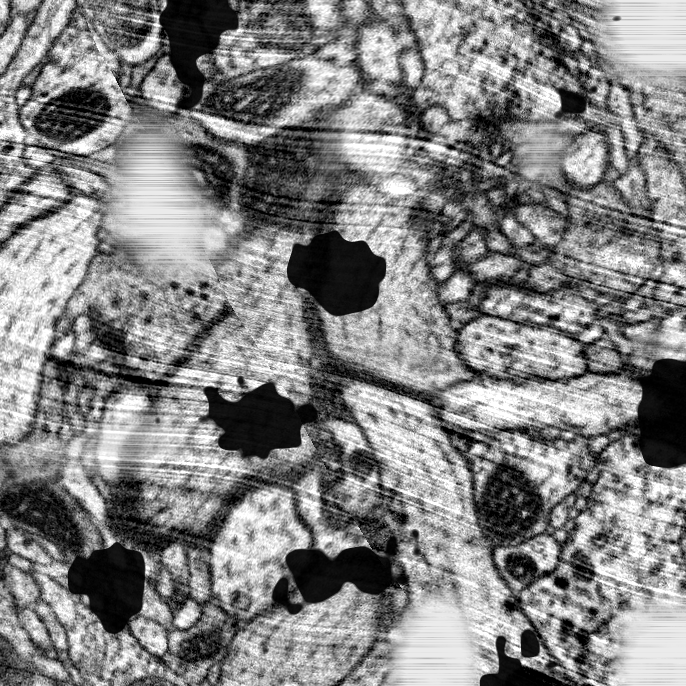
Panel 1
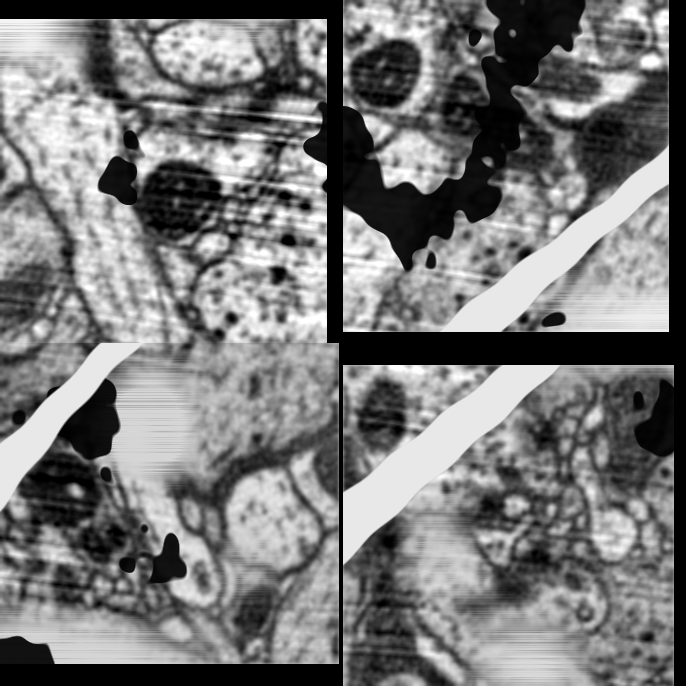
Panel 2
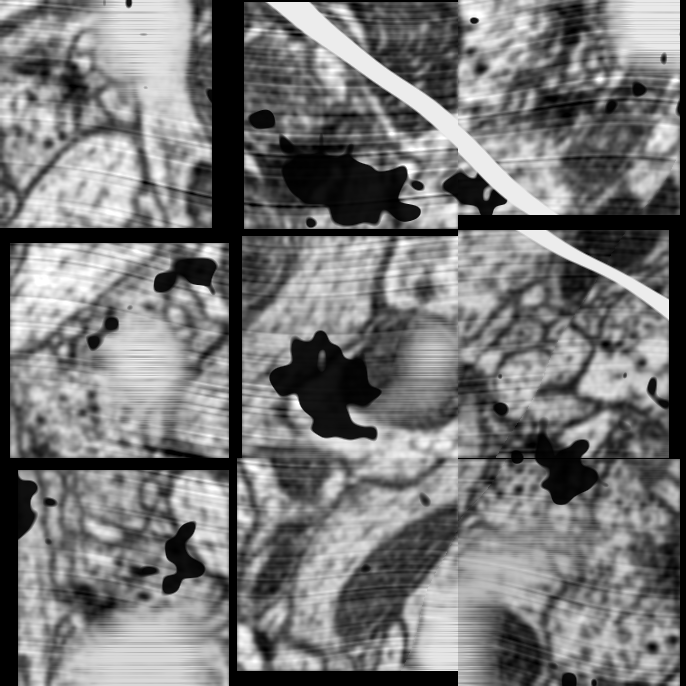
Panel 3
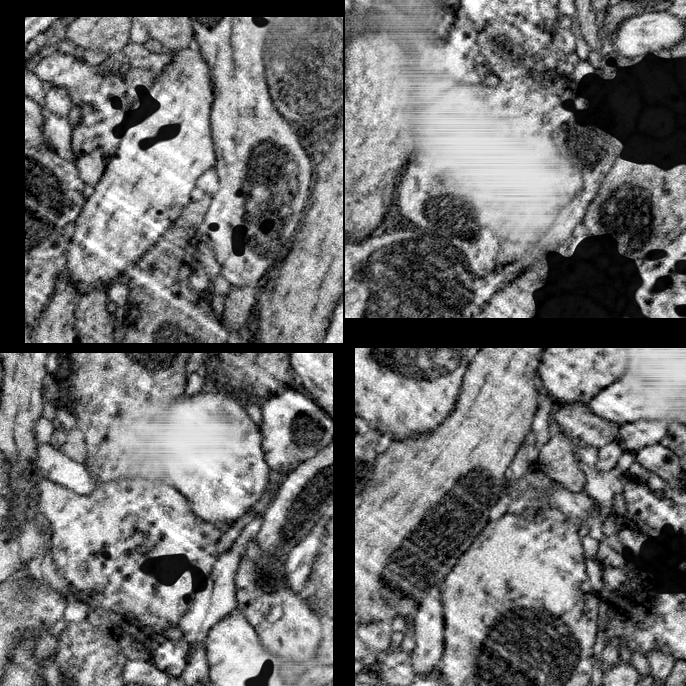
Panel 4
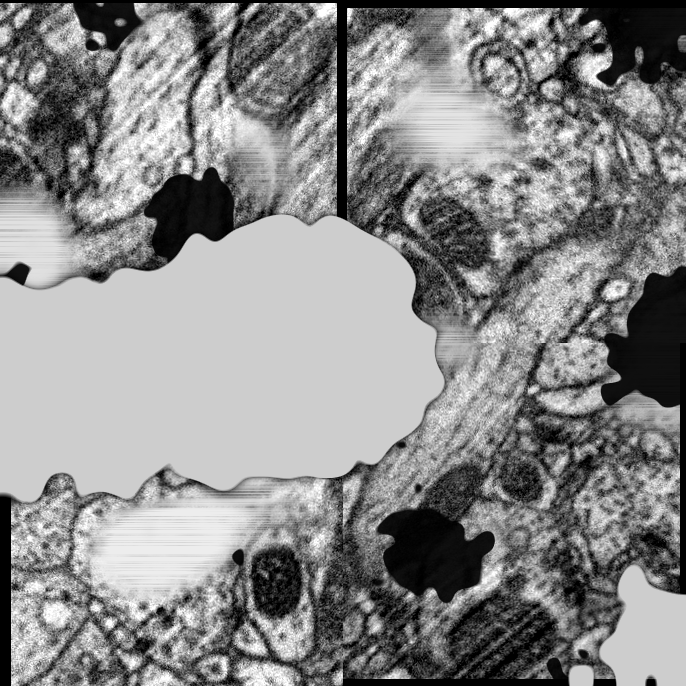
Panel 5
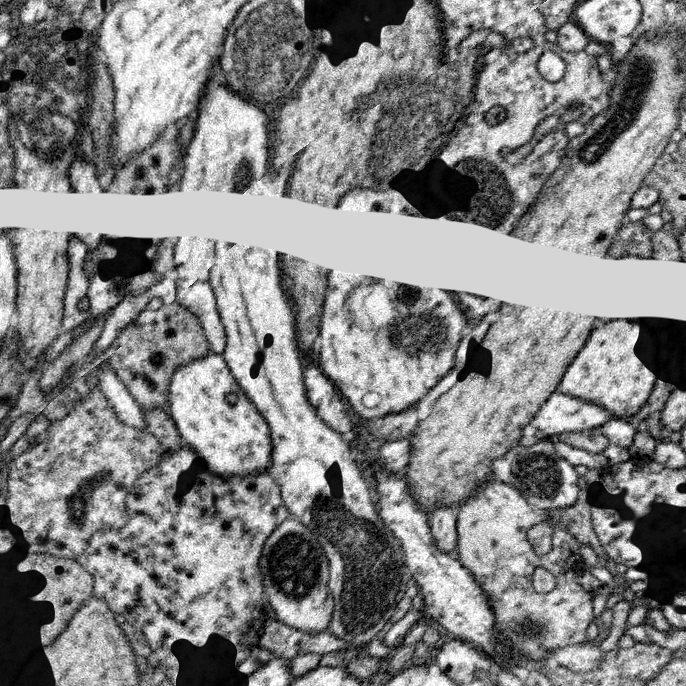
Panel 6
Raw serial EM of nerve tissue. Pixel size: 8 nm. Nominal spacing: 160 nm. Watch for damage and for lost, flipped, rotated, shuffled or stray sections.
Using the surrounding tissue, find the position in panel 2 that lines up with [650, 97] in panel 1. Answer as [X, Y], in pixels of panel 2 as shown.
[662, 485]

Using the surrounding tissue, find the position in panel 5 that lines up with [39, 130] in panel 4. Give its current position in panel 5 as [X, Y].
[11, 118]

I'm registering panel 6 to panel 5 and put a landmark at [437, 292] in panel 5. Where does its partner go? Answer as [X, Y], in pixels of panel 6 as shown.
[450, 323]

